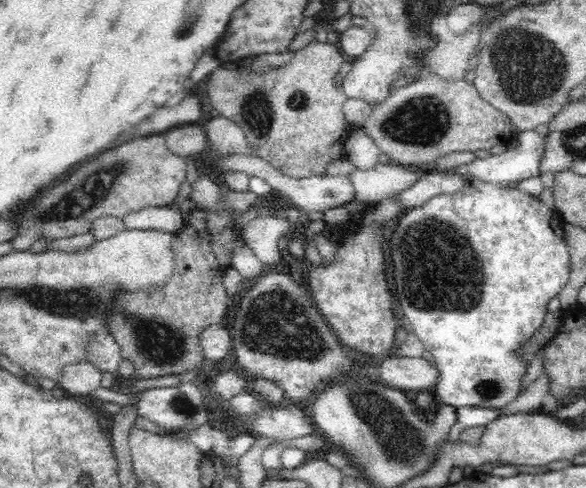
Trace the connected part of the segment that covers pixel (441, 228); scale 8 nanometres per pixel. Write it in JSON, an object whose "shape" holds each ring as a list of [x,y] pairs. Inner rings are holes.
{"shape":[[[483,178],[481,181],[467,183],[465,189],[457,195],[432,197],[423,207],[406,211],[400,216],[397,225],[394,226],[395,231],[389,238],[389,261],[392,261],[393,285],[396,289],[397,301],[400,302],[401,315],[410,323],[412,332],[439,366],[440,379],[436,383],[434,403],[438,402],[440,406],[453,406],[455,409],[457,406],[473,406],[499,411],[517,397],[521,379],[527,371],[527,359],[525,355],[519,355],[519,345],[523,345],[527,337],[531,337],[533,332],[541,326],[548,312],[547,304],[558,295],[569,279],[569,246],[566,244],[561,226],[562,222],[554,217],[554,213],[545,207],[542,201],[523,195],[513,187],[503,187],[503,182],[491,182]]]}

